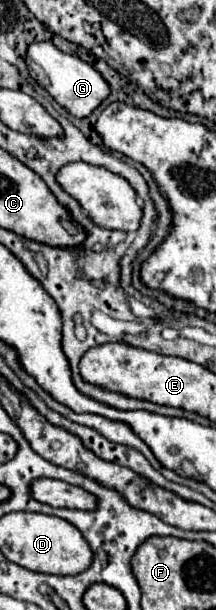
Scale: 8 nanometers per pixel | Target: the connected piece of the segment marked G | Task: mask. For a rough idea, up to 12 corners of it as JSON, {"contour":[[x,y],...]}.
{"contour":[[33,42],[31,78],[69,114],[89,116],[109,84],[53,42]]}

